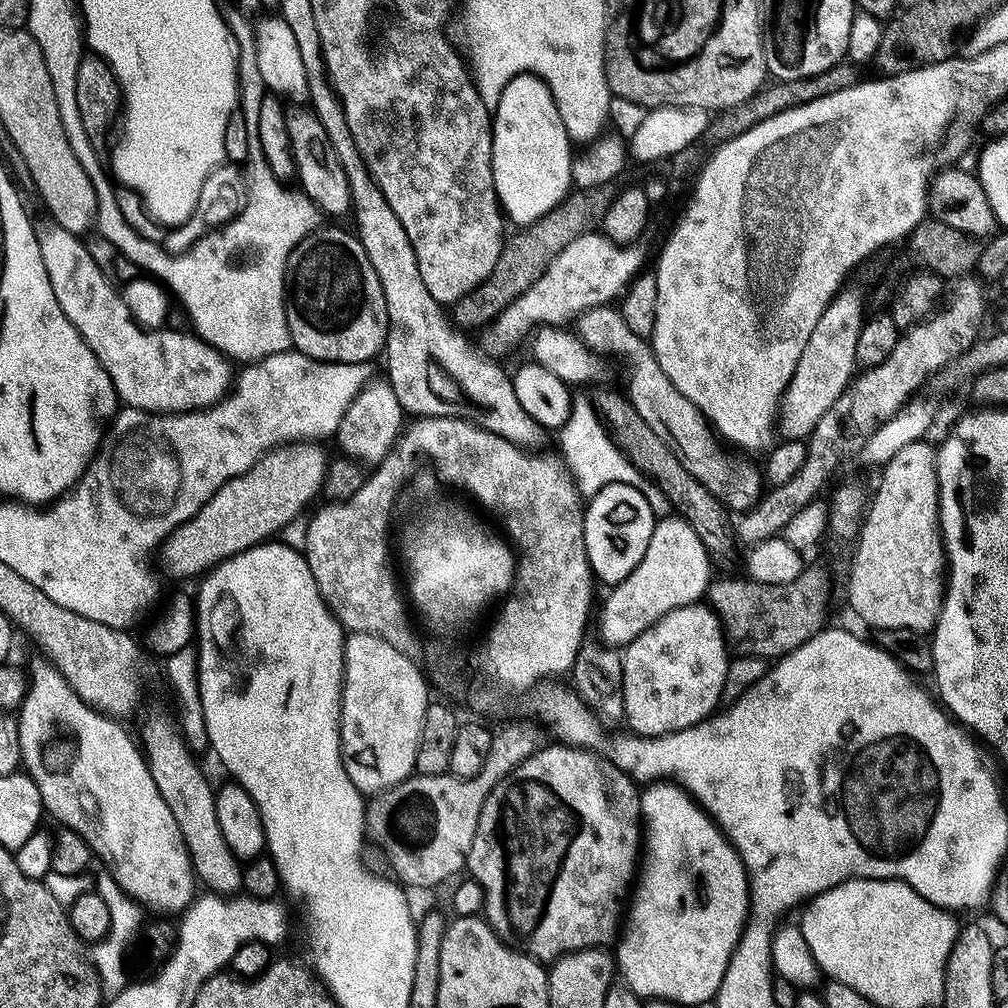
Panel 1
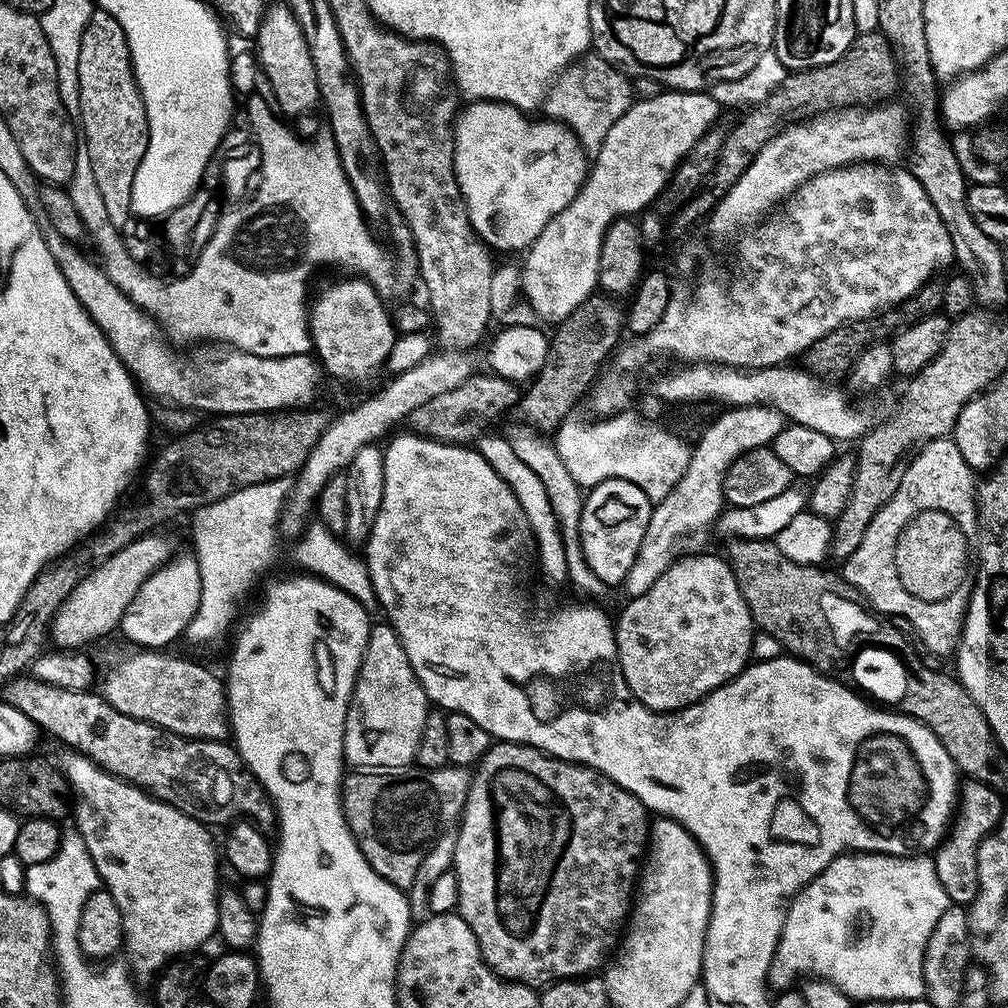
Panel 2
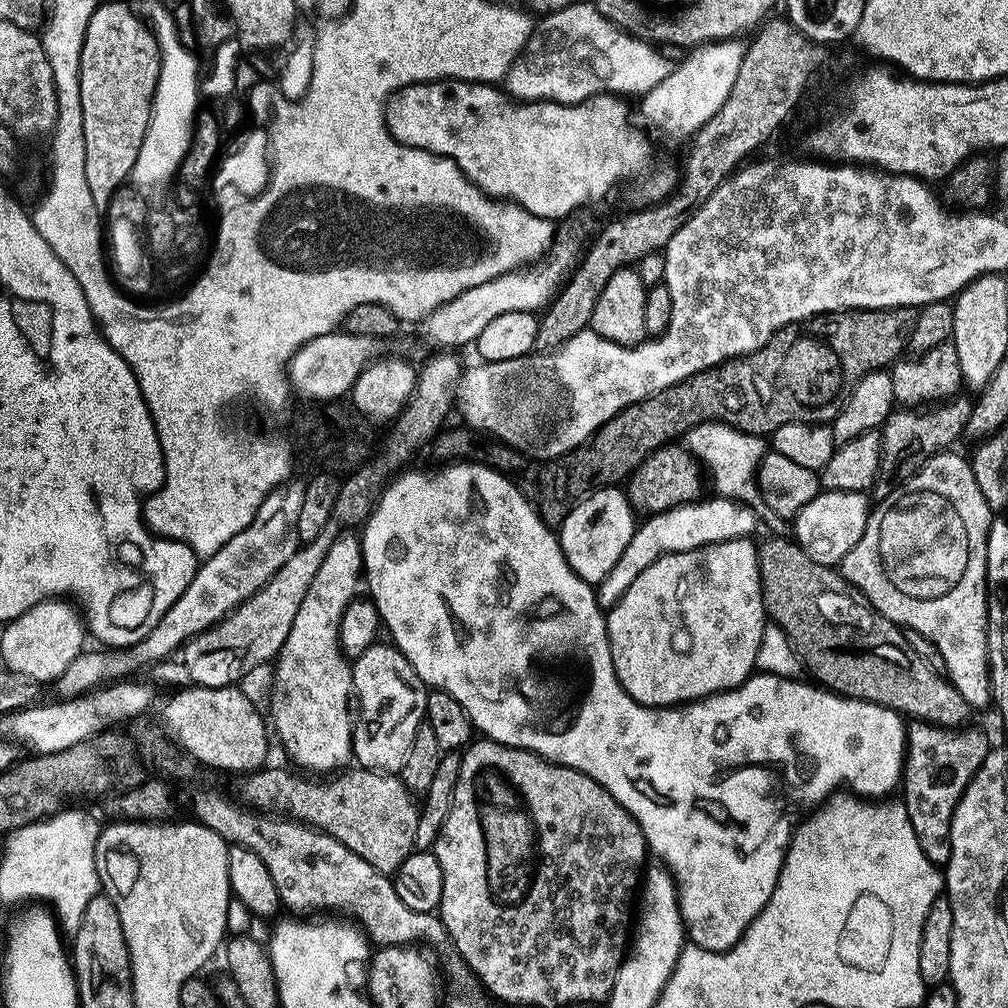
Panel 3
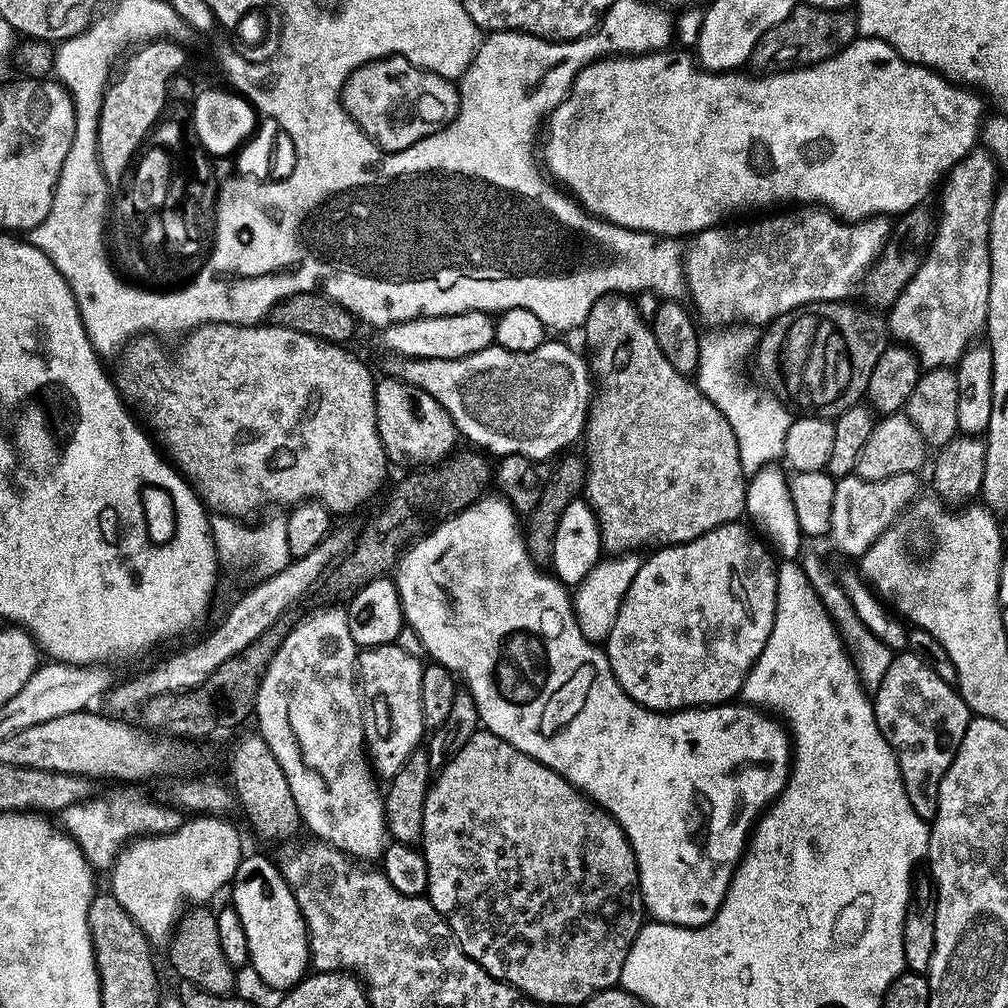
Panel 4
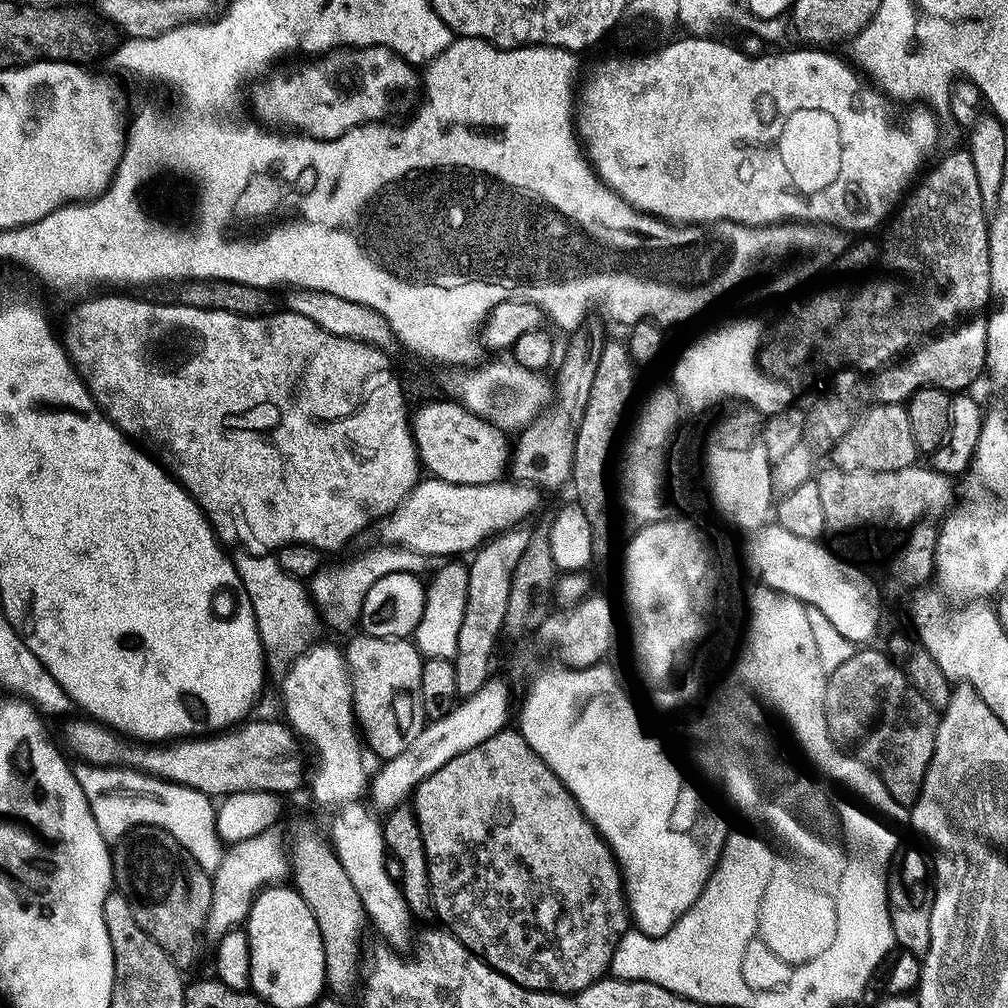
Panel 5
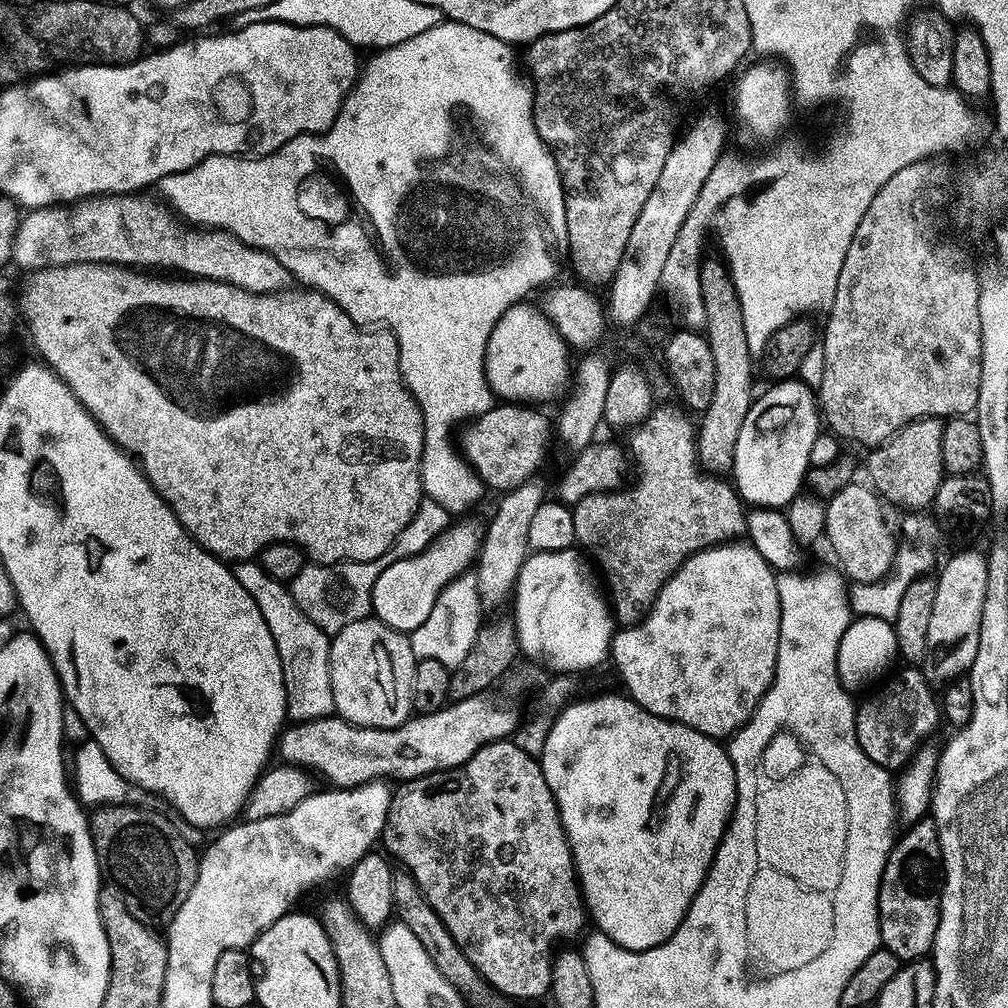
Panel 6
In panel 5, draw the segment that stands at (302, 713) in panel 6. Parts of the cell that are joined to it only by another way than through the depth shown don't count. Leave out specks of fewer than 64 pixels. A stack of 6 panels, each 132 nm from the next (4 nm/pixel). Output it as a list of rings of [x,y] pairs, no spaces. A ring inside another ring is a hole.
[[[238,550],[232,557],[254,610],[259,638],[265,652],[265,665],[271,675],[273,672],[276,678],[283,677],[292,661],[307,651],[317,639],[320,619],[315,605],[305,583],[286,573],[275,555]]]

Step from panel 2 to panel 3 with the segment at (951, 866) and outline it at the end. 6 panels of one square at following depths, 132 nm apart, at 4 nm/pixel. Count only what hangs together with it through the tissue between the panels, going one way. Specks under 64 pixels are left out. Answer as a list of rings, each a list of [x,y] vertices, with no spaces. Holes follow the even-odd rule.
[[[912,720],[906,728],[906,755],[904,758],[904,774],[902,777],[902,803],[908,812],[910,826],[914,826],[914,834],[918,834],[918,846],[922,846],[922,854],[931,864],[943,866],[950,858],[950,822],[966,786],[974,778],[974,774],[982,766],[990,743],[976,728],[961,727],[959,730],[942,728],[939,724],[930,724],[927,720]]]

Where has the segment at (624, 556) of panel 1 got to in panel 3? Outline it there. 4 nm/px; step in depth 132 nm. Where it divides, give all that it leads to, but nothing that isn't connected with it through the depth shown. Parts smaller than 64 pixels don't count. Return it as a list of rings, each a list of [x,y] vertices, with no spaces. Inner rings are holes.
[[[609,486],[589,492],[579,504],[572,507],[558,529],[560,549],[564,552],[566,562],[588,584],[601,584],[610,570],[614,569],[636,532],[638,520],[635,518],[632,503],[619,487]]]

